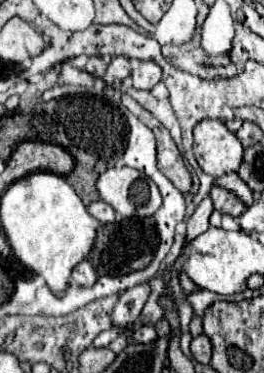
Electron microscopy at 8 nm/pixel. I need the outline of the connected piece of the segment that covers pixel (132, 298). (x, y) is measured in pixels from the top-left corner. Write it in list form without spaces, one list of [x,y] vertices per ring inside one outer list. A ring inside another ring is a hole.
[[[137,285],[137,287],[121,293],[121,297],[111,313],[113,327],[131,329],[131,325],[137,321],[137,317],[141,313],[147,297],[149,297],[149,285]]]

